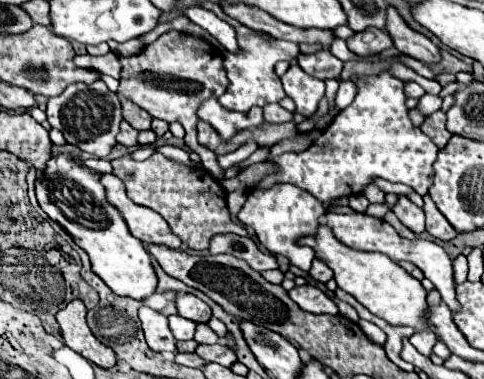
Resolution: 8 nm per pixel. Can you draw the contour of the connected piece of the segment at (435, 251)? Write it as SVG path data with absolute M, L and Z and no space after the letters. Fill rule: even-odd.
M326 213L326 225L334 231L334 235L346 243L348 247L352 249L360 249L360 251L380 251L384 255L388 255L392 261L400 263L400 261L410 261L414 263L426 279L430 279L434 283L434 287L438 289L442 301L450 307L450 311L456 311L460 305L456 301L456 295L454 295L454 277L452 277L452 261L448 257L448 253L432 243L432 241L426 241L426 239L402 239L392 225L388 225L386 221L382 219L376 219L376 217L370 217L370 215L358 215L358 213L352 213L352 215L340 215L340 213Z

